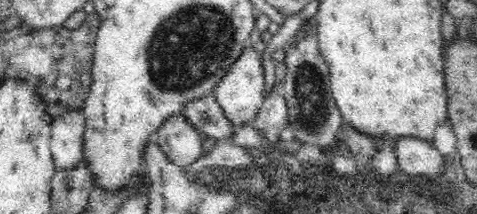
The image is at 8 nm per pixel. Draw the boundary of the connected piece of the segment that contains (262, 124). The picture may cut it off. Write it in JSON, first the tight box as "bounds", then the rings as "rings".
{"bounds":[255,83,289,144],"rings":[[[275,83],[273,90],[266,95],[262,110],[255,120],[255,128],[270,142],[277,144],[283,128],[288,126],[289,107],[282,89],[277,89]]]}

